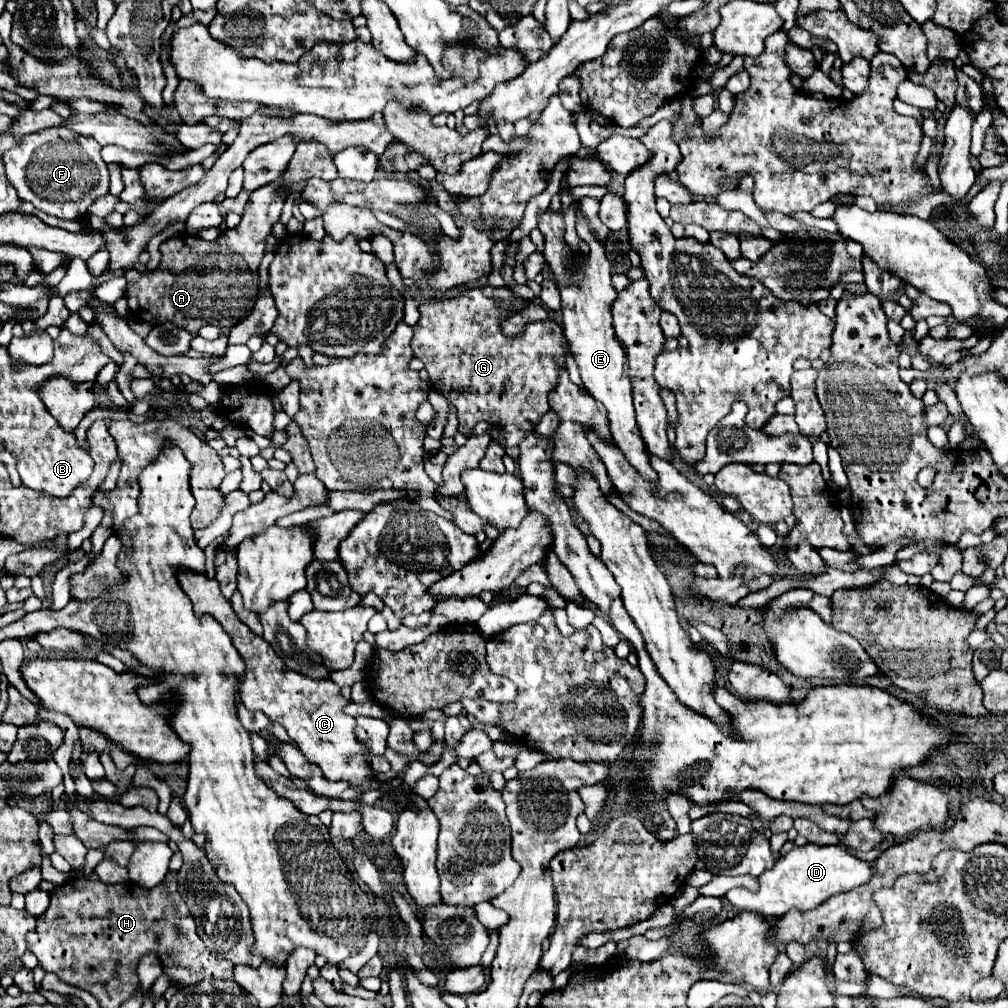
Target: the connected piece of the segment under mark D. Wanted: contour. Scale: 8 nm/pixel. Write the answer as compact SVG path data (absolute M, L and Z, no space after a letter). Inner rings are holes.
M807 843L803 847L795 847L785 857L781 857L773 869L761 873L757 877L759 881L757 891L737 887L733 891L727 891L725 899L739 911L755 911L765 917L779 917L787 913L791 907L797 907L799 911L815 909L825 899L837 893L851 891L869 879L871 879L871 865L861 859L855 859L847 849L839 845L817 847L817 845Z

